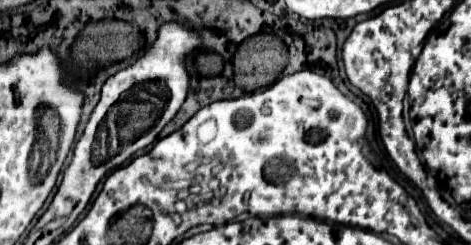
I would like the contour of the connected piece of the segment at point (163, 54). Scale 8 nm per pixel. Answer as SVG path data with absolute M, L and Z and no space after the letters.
M177 22L163 24L157 40L143 50L135 64L119 70L107 78L101 90L101 100L91 112L81 138L75 144L71 164L63 172L63 182L57 188L47 212L41 216L37 226L45 226L55 218L67 218L75 222L77 216L87 208L97 184L103 176L119 168L139 150L147 148L163 130L163 126L177 114L185 102L189 90L189 72L185 58L201 46L201 36Z

